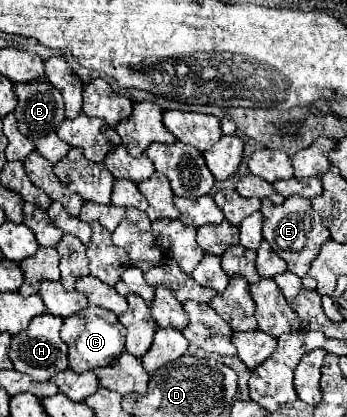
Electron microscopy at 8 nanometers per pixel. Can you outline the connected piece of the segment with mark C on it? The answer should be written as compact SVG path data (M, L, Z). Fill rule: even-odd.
M86 307L82 313L74 313L74 317L64 319L60 337L64 343L68 343L68 361L70 369L76 373L94 369L94 367L104 367L112 365L116 357L124 353L124 327L120 325L118 317L110 313L108 309L102 307Z

